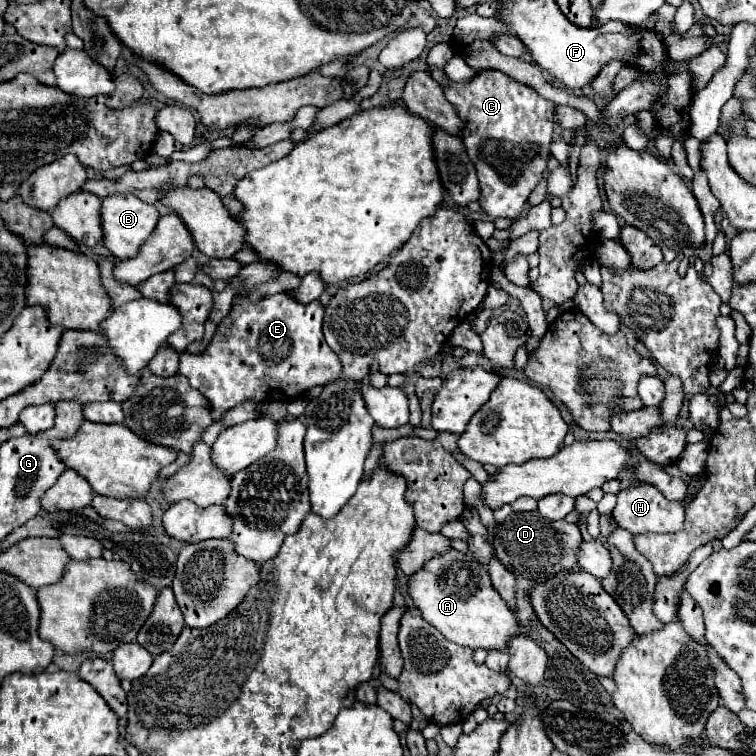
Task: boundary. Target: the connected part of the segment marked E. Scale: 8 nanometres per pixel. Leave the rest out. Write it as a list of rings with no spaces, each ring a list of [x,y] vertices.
[[[276,293],[272,297],[264,297],[258,303],[250,303],[244,295],[238,295],[228,317],[224,317],[222,323],[218,325],[216,335],[212,337],[206,351],[200,355],[182,353],[178,371],[188,379],[188,383],[194,389],[198,389],[210,401],[214,421],[222,421],[226,411],[246,401],[262,403],[270,391],[268,379],[276,381],[278,391],[284,397],[288,397],[288,401],[302,397],[310,387],[328,385],[330,381],[336,381],[342,371],[336,353],[326,345],[322,337],[322,317],[324,317],[324,307],[318,301],[302,305],[294,301],[288,293]]]

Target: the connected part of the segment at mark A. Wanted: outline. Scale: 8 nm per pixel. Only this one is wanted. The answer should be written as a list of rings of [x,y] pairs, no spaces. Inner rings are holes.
[[[448,549],[438,557],[426,561],[426,565],[408,577],[408,595],[422,619],[434,625],[446,639],[470,649],[506,649],[512,635],[520,631],[516,615],[500,599],[490,583],[488,569],[472,555]]]

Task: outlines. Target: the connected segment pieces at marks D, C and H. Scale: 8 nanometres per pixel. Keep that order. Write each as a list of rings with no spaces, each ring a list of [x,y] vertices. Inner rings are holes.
[[[538,511],[530,513],[512,513],[506,517],[504,523],[498,523],[494,529],[494,551],[498,561],[512,571],[516,577],[524,577],[526,581],[542,581],[546,577],[552,577],[556,573],[566,573],[568,569],[572,571],[576,567],[576,551],[582,541],[578,525],[566,523],[566,521],[548,521],[544,519]]]
[[[494,69],[476,73],[474,79],[468,83],[452,83],[450,87],[444,89],[446,99],[448,93],[452,95],[452,103],[458,117],[464,121],[462,143],[478,173],[478,181],[480,181],[478,203],[482,211],[492,219],[496,217],[506,217],[510,221],[518,219],[528,195],[540,183],[546,171],[546,163],[550,159],[550,143],[554,135],[554,103],[540,97],[532,87],[522,85],[512,77]]]
[[[632,485],[626,491],[620,491],[612,517],[618,523],[618,527],[630,531],[632,535],[636,533],[674,533],[684,527],[682,501],[668,501],[652,485]]]

